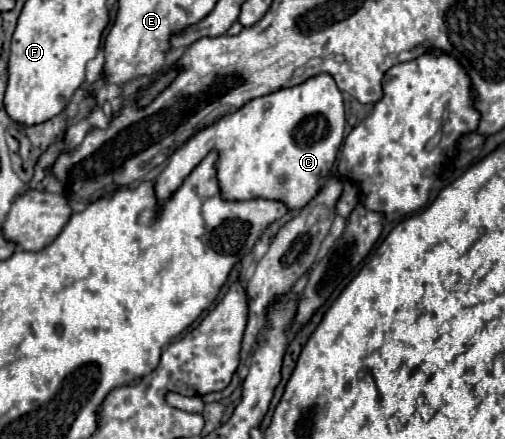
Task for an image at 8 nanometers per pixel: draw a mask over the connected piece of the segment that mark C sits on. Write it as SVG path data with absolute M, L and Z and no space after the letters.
M320 74L320 76L310 78L304 84L294 86L294 88L284 88L280 92L256 98L256 100L244 104L234 114L228 114L228 116L220 118L216 124L196 132L188 142L184 142L184 146L180 146L168 158L166 168L154 180L158 208L164 206L164 202L182 186L184 178L212 150L218 154L216 178L218 178L218 186L220 186L224 200L242 202L242 200L264 198L264 200L284 202L290 210L304 208L320 192L320 188L324 186L324 182L330 176L336 154L344 140L344 124L346 124L346 112L344 112L342 92L338 90L338 86L330 74Z

